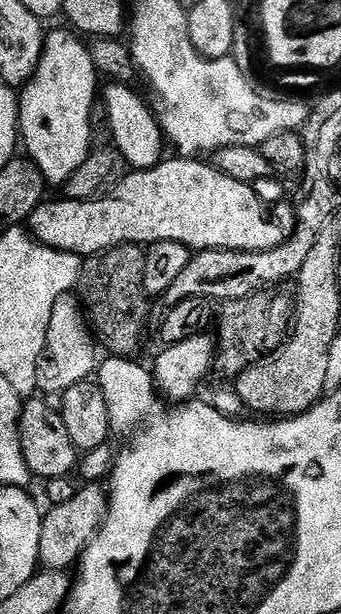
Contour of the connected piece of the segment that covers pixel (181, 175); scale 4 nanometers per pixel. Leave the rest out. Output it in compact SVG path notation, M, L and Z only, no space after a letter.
M199 157L164 158L147 171L132 170L123 176L114 191L102 199L69 199L60 197L56 203L44 201L31 214L29 230L38 243L44 243L70 255L94 257L103 251L126 243L150 245L161 241L177 241L196 251L268 251L281 245L295 232L295 209L290 202L279 203L270 211L259 200L250 183L242 183L226 176Z

